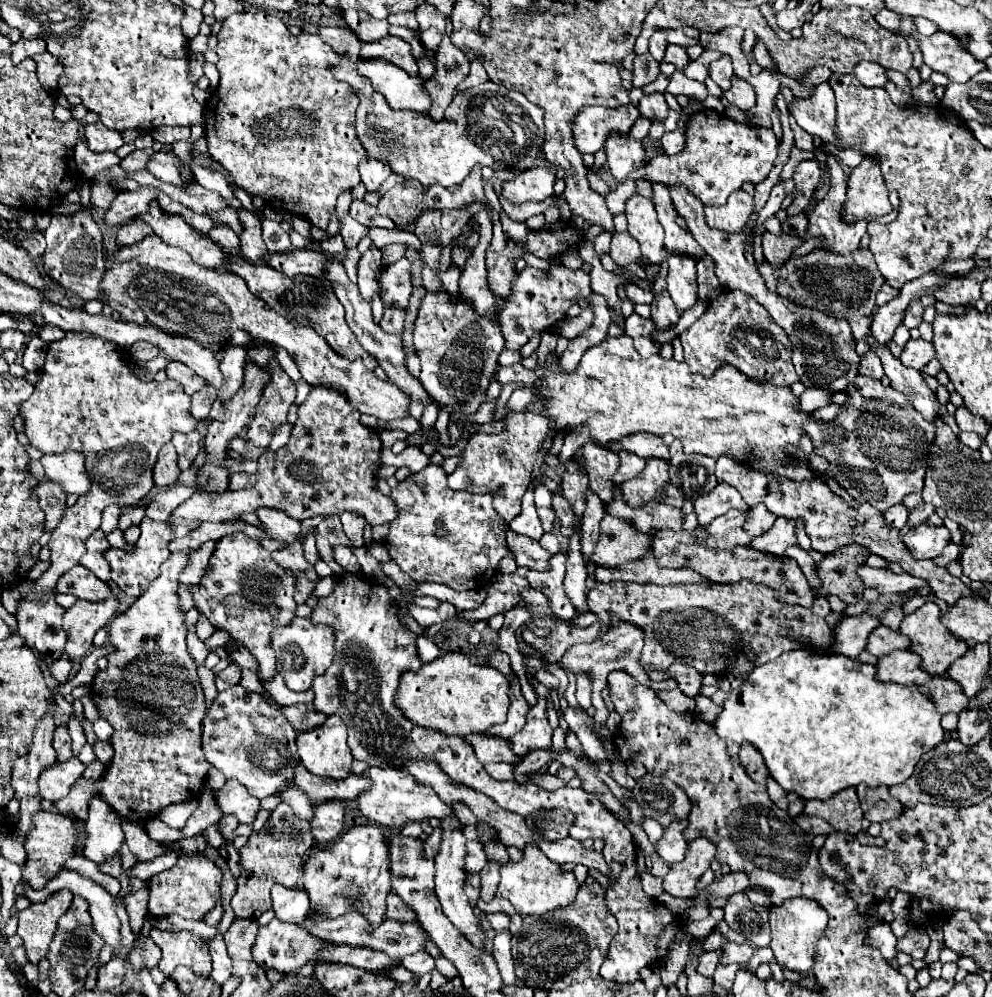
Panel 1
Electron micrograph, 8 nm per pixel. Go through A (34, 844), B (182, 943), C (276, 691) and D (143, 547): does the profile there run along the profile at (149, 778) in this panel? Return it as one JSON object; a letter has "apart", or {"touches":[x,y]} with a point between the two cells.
{"A":{"touches":[68,814]},"B":"apart","C":"apart","D":{"touches":[156,577]}}

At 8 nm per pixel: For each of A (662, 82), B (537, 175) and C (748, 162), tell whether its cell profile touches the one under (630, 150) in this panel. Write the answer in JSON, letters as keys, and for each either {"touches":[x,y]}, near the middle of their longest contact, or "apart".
{"A":"apart","B":"apart","C":{"touches":[644,167]}}

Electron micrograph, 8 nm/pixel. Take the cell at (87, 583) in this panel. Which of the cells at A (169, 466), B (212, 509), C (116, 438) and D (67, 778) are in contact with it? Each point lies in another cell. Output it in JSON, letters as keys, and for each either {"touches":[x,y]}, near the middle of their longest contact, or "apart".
{"A":"apart","B":"apart","C":{"touches":[63,574]},"D":"apart"}

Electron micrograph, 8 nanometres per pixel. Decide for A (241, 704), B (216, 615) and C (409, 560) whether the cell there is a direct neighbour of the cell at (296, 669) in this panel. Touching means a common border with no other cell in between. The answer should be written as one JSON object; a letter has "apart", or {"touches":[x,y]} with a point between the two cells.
{"A":"apart","B":{"touches":[272,647]},"C":"apart"}

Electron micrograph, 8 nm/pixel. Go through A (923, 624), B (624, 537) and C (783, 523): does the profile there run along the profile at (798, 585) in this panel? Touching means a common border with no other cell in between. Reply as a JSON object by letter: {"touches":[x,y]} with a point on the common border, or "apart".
{"A":"apart","B":{"touches":[651,543]},"C":{"touches":[766,552]}}

